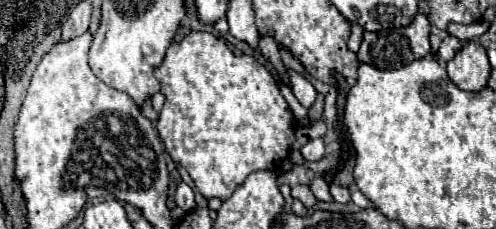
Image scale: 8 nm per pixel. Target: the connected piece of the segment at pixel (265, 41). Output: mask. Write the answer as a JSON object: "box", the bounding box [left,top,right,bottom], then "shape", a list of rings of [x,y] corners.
{"box":[260,35,288,83],"shape":[[[262,35],[262,39],[260,39],[260,53],[270,59],[270,63],[272,63],[272,65],[278,69],[278,73],[282,75],[284,83],[288,83],[286,69],[284,69],[282,61],[280,61],[280,55],[278,55],[278,43],[276,43],[276,39],[274,39],[272,35]]]}

